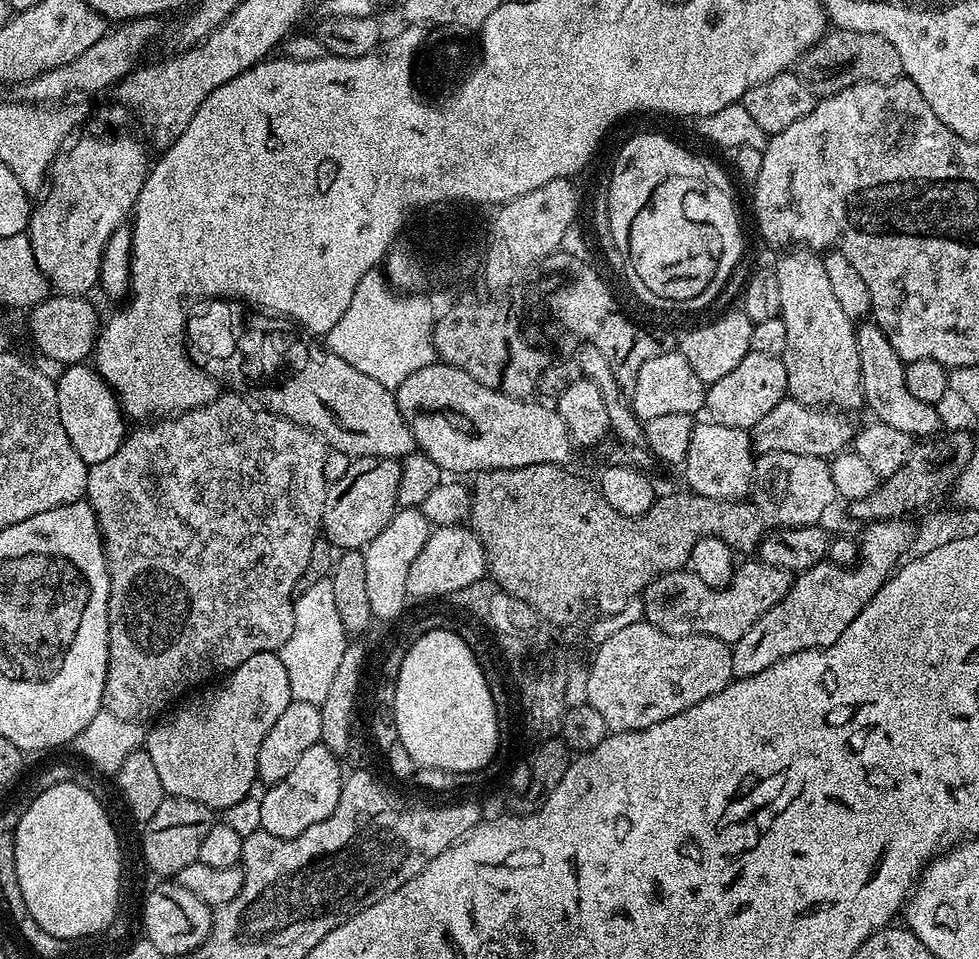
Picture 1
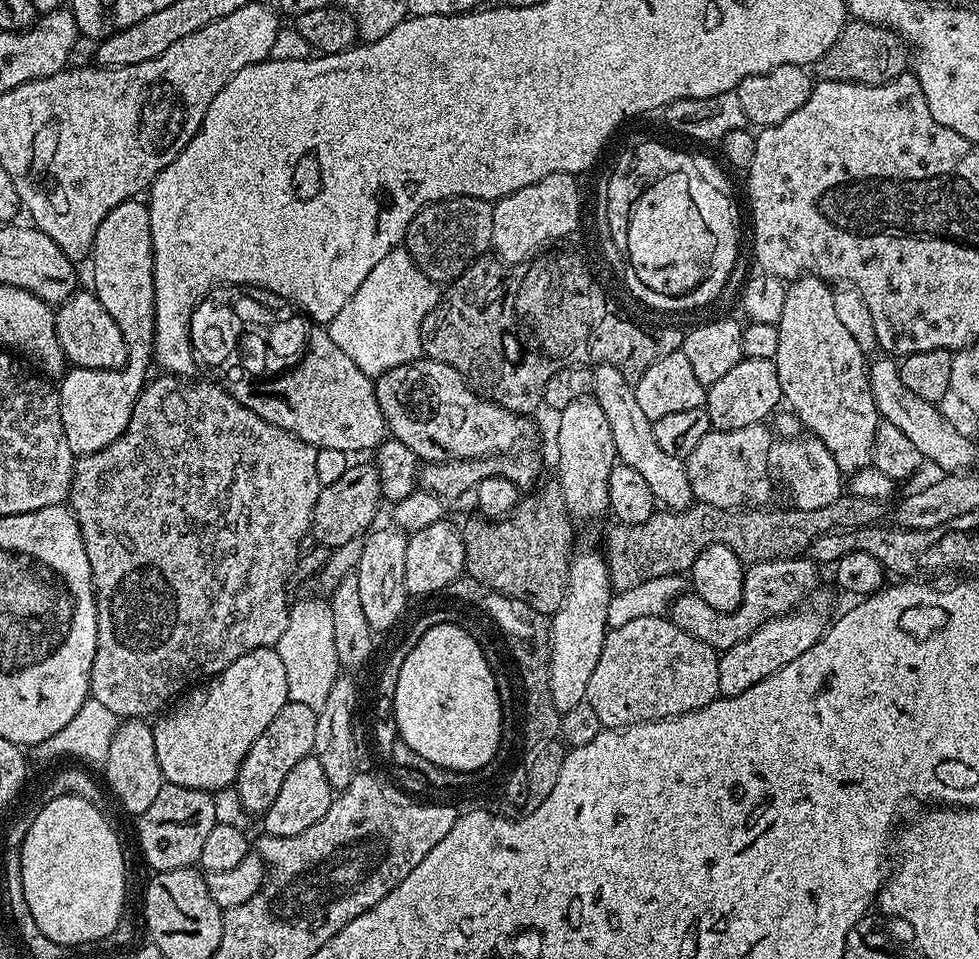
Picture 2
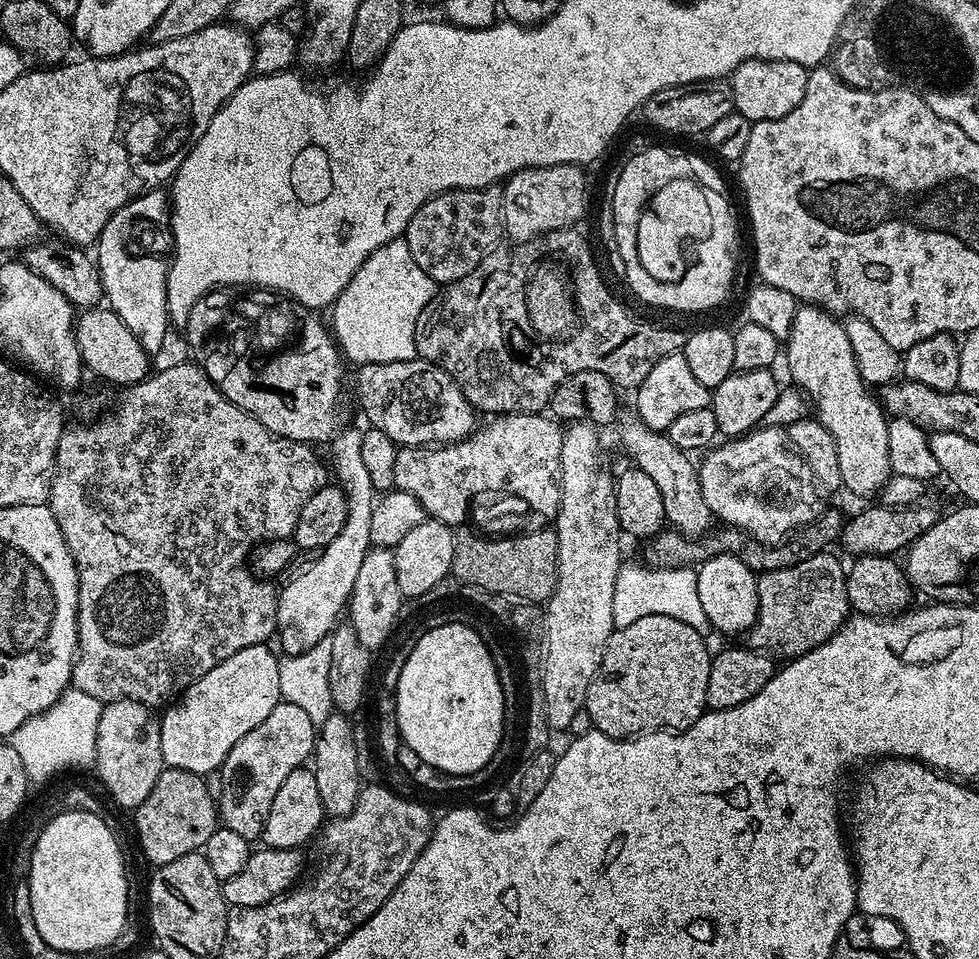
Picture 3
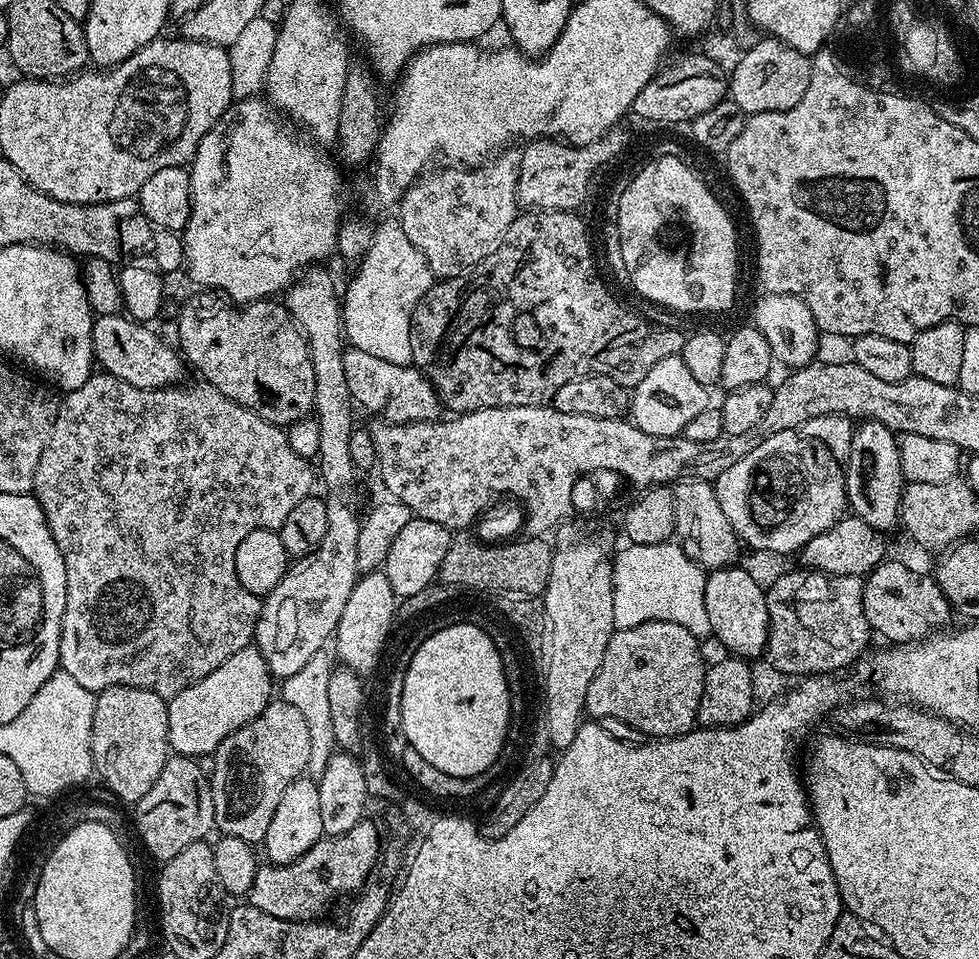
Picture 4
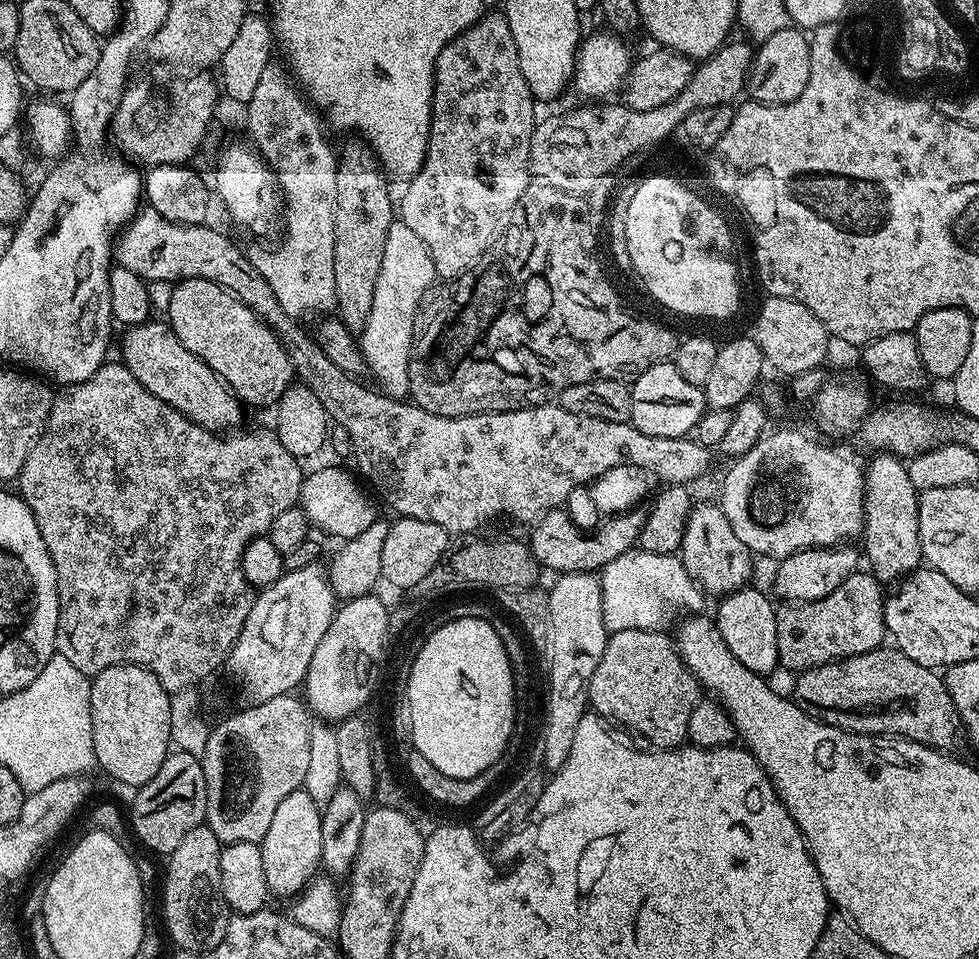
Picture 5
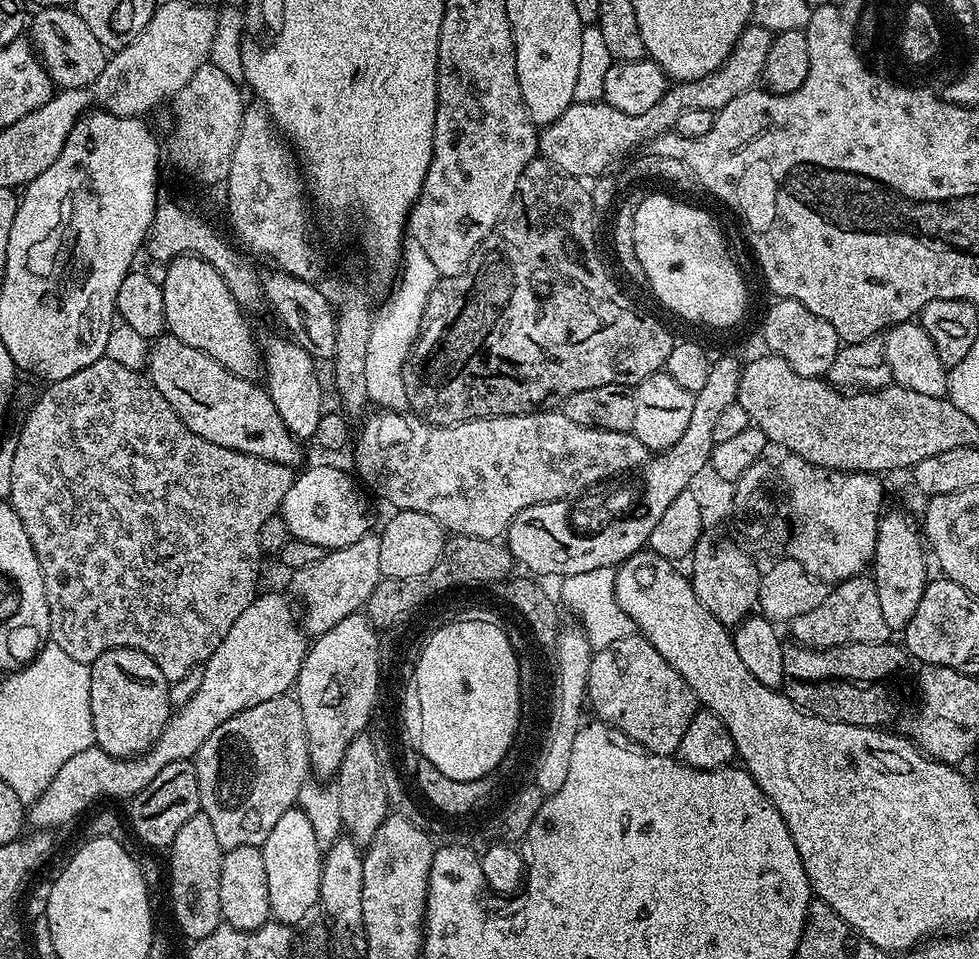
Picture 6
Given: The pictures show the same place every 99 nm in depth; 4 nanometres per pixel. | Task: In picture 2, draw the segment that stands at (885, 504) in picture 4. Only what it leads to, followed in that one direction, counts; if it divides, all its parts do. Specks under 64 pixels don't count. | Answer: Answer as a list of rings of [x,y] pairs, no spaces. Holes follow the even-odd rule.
[[[801,276],[787,285],[786,303],[782,306],[782,318],[778,325],[778,350],[774,359],[783,403],[790,406],[801,425],[819,438],[830,454],[834,454],[834,462],[838,462],[841,473],[851,474],[871,465],[874,434],[882,421],[870,390],[866,353],[858,346],[858,342],[854,342],[846,326],[842,326],[842,321],[834,311],[832,294],[833,289],[816,276]]]

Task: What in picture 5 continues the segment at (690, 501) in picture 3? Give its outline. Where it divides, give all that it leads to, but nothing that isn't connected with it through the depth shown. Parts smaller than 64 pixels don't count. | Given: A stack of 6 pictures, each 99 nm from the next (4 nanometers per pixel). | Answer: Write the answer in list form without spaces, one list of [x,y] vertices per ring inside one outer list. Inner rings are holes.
[[[697,503],[693,507],[678,555],[692,581],[709,597],[723,598],[740,588],[749,587],[754,553],[742,538],[738,538],[738,534],[734,534],[734,526],[730,526],[730,518],[726,518],[719,503]]]

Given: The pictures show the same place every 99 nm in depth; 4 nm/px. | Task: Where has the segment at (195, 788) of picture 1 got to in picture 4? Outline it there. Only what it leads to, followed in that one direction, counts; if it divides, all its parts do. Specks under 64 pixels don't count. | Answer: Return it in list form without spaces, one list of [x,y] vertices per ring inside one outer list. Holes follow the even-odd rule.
[[[249,646],[238,650],[238,654],[230,654],[218,670],[210,670],[206,678],[194,682],[194,686],[186,686],[177,696],[168,700],[168,746],[175,755],[190,756],[193,758],[211,757],[216,748],[228,737],[234,734],[242,726],[246,726],[273,699],[274,677],[272,671],[266,666],[262,654],[255,646]]]

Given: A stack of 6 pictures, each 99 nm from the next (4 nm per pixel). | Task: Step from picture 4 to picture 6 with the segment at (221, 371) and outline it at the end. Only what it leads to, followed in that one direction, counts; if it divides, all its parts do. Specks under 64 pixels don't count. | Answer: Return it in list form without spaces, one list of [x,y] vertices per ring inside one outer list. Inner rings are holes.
[[[179,256],[167,261],[166,278],[162,281],[162,302],[166,306],[166,329],[174,338],[186,342],[186,346],[194,346],[210,354],[210,358],[226,366],[226,370],[230,370],[238,378],[253,382],[261,379],[261,345],[252,337],[252,328],[242,314],[244,312],[240,303],[234,298],[234,294],[230,294],[230,286],[226,286],[222,274],[218,274],[218,270],[214,270],[210,262],[197,256]]]

